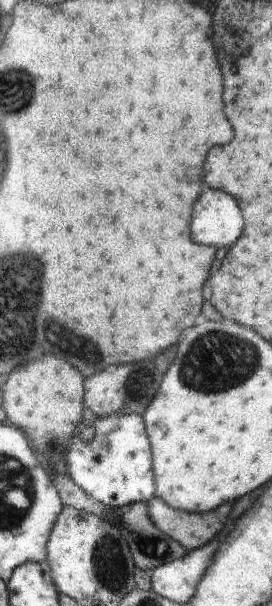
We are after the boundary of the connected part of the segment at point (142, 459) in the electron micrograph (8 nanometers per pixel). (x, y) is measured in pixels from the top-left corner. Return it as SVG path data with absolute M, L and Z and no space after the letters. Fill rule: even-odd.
M120 412L120 414L98 416L95 421L88 422L88 424L95 430L92 441L83 442L77 433L67 455L67 472L72 481L81 490L84 490L87 496L99 501L101 506L106 508L108 506L118 508L135 503L147 504L155 498L156 482L153 472L153 455L142 416Z

